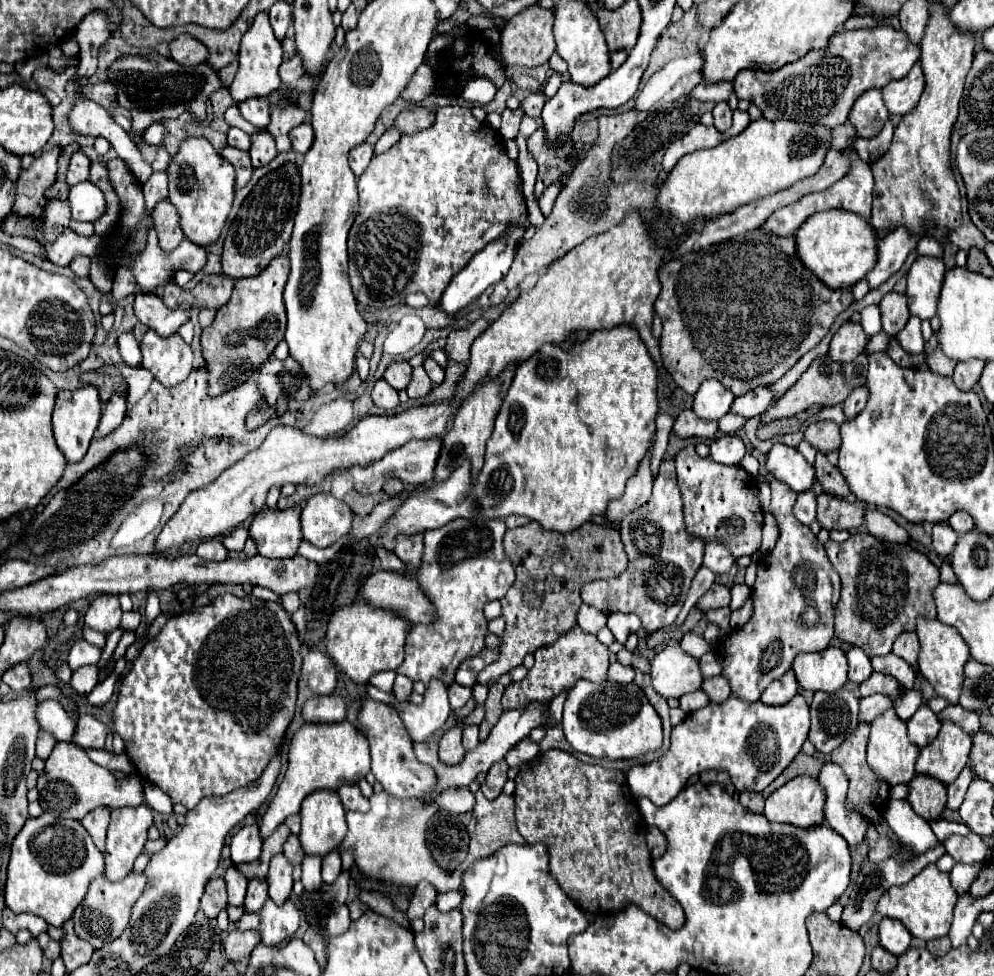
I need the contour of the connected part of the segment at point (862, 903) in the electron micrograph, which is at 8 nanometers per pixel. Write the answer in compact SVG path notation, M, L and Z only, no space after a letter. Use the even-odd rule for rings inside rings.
M938 841L936 849L928 849L928 853L924 853L924 857L918 857L916 861L912 861L912 865L896 865L896 861L892 859L884 859L880 863L872 863L872 861L866 861L860 869L860 875L856 879L856 885L848 897L848 903L844 907L844 915L842 915L842 923L846 927L850 927L852 931L858 931L862 925L866 925L870 921L870 917L874 915L876 911L876 903L878 899L894 885L904 885L908 883L916 873L920 873L920 869L924 869L924 865L928 863L936 863L942 855L946 853L946 849L942 847L942 841Z

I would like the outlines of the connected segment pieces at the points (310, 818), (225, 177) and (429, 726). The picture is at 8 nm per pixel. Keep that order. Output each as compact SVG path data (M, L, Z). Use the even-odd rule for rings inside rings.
M310 793L304 799L300 817L302 831L298 837L306 853L324 857L326 853L338 849L344 841L346 819L338 793Z
M204 137L184 139L176 155L168 163L168 199L180 215L180 225L186 239L200 247L212 245L224 227L234 199L234 169Z
M430 681L430 685L424 691L422 703L402 703L394 695L380 691L374 685L368 685L368 695L376 701L392 703L392 707L398 709L402 721L406 723L406 729L414 741L426 741L432 733L436 733L448 715L452 713L450 701L448 701L448 685L442 681Z

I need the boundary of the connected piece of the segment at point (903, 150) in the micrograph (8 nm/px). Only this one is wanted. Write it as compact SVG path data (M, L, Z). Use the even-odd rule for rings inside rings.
M940 1L928 7L928 29L924 29L922 47L922 69L926 77L926 89L914 111L904 115L894 131L888 151L872 163L874 173L874 205L872 205L872 227L882 231L886 227L908 225L918 229L928 219L936 223L934 235L946 241L950 229L960 225L960 193L950 169L950 133L958 119L958 103L964 91L964 79L970 71L974 57L974 33L960 33L948 21L948 9Z

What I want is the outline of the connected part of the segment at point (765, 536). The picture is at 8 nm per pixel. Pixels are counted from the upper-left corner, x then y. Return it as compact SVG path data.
M766 509L764 511L764 529L762 529L762 547L760 547L760 551L770 553L776 545L776 539L778 539L778 525L776 525L776 519L772 517L772 513Z

